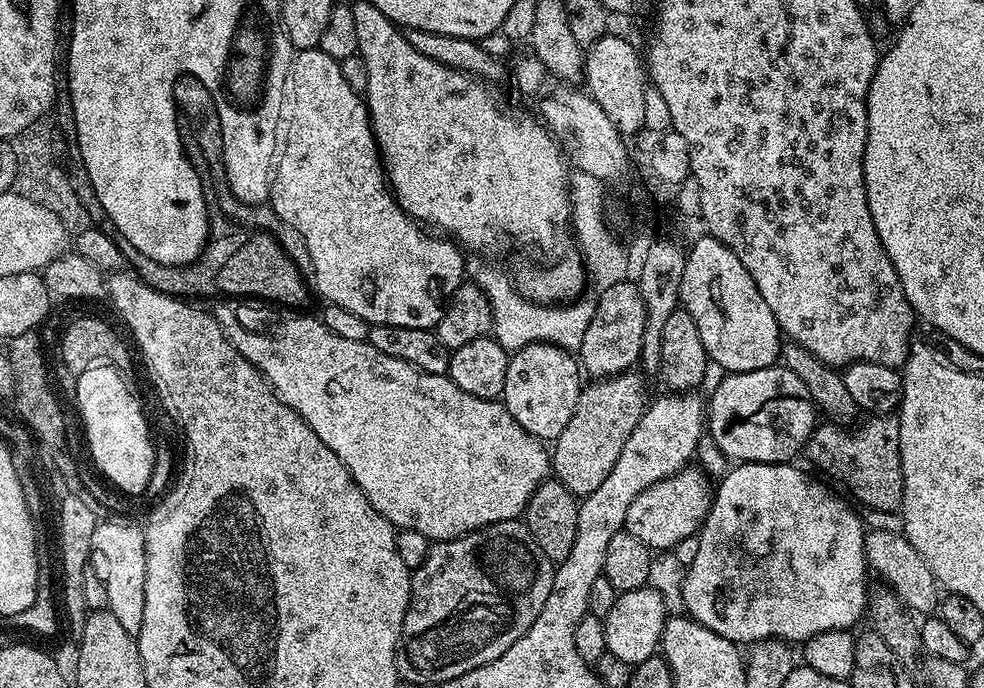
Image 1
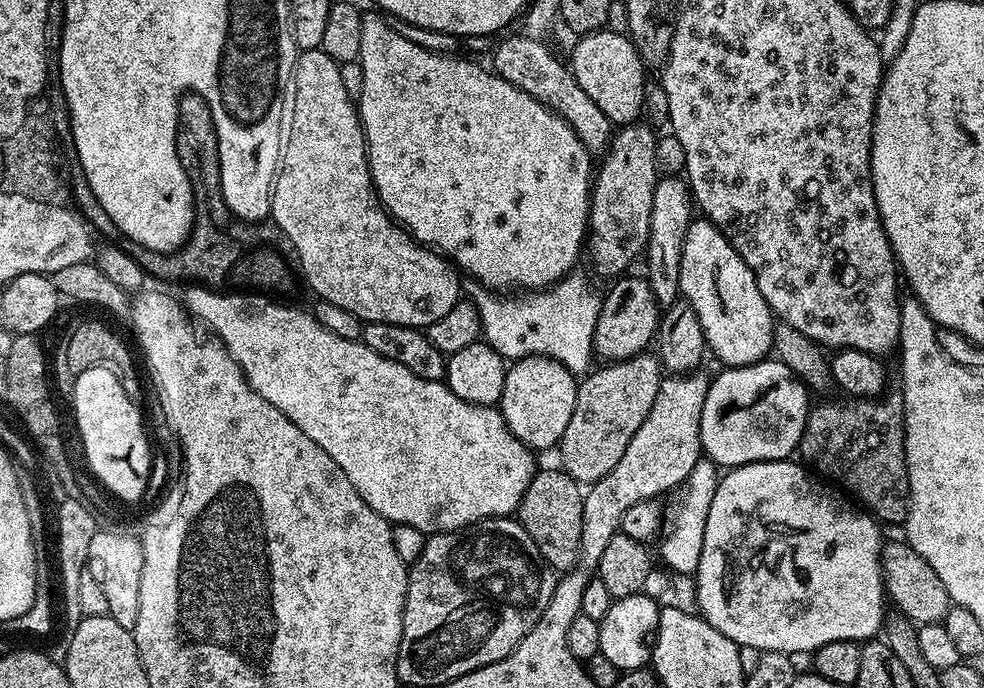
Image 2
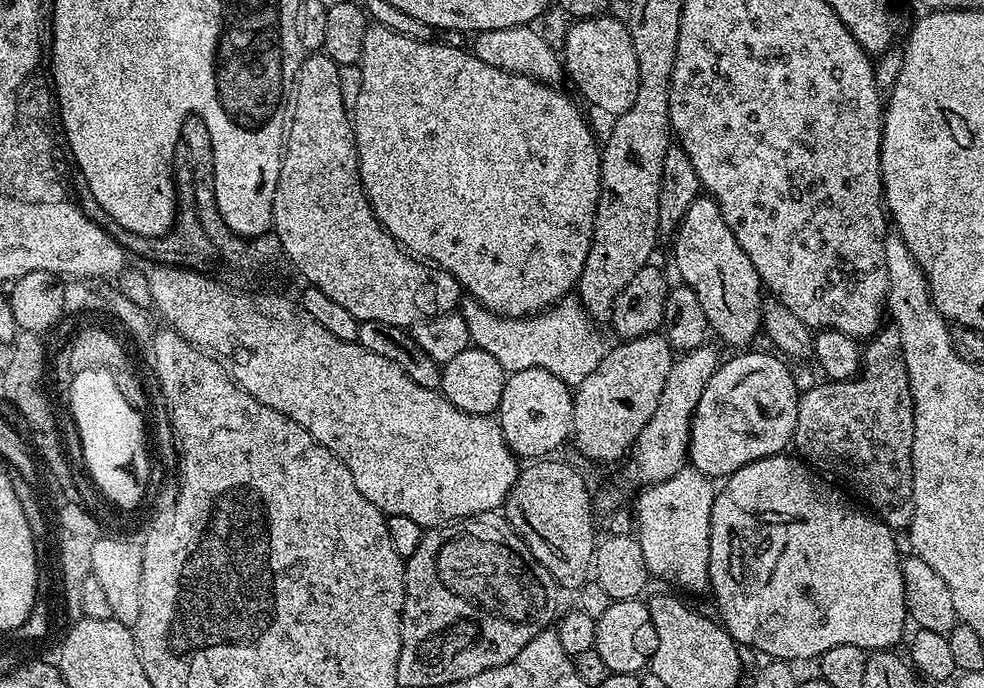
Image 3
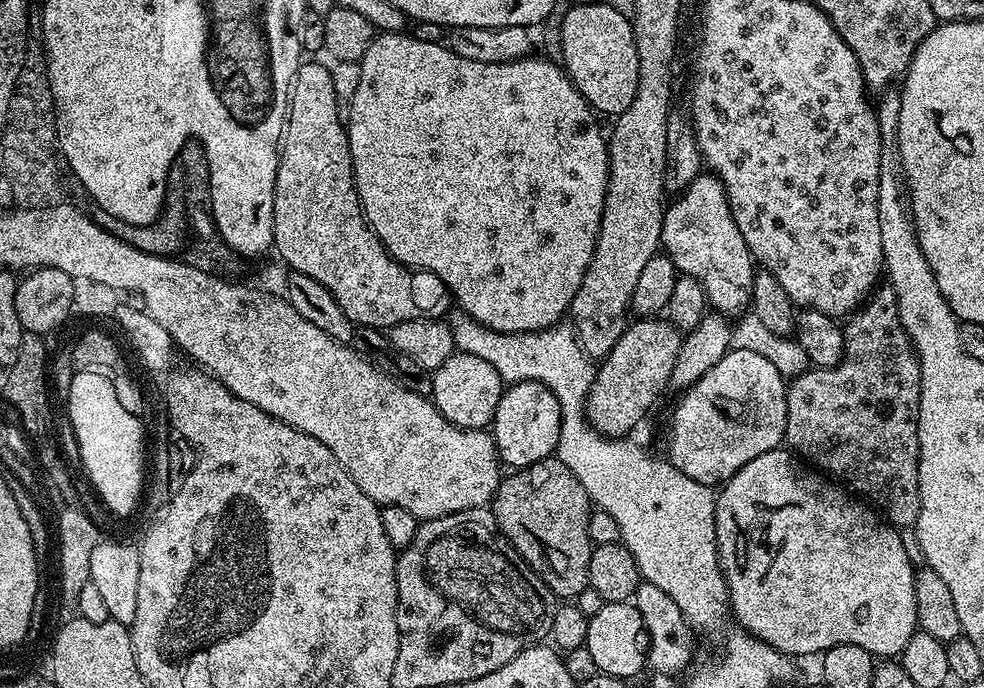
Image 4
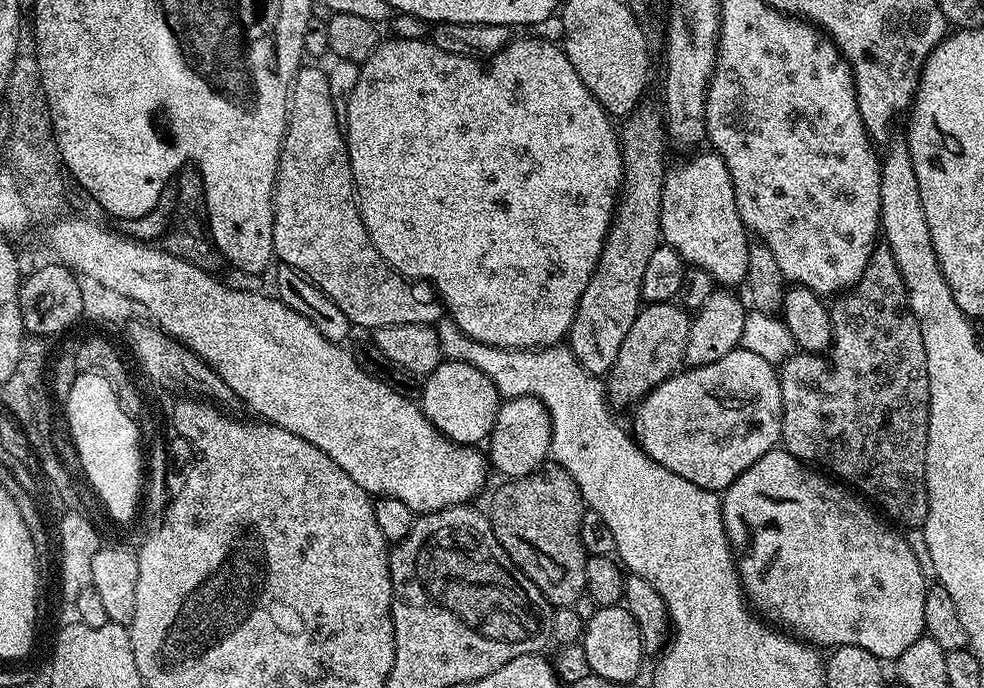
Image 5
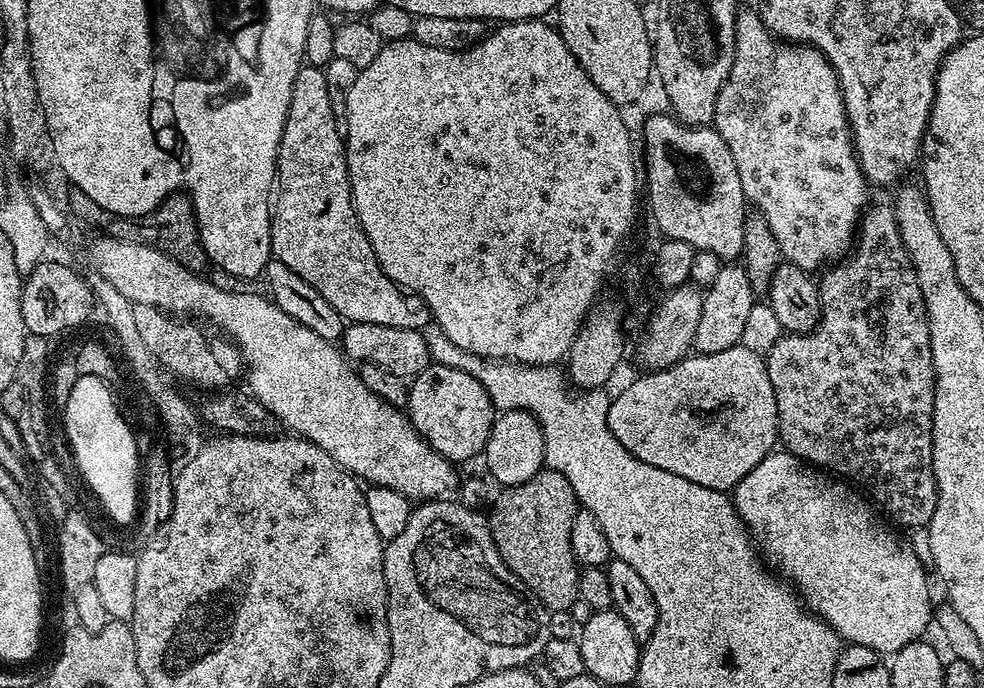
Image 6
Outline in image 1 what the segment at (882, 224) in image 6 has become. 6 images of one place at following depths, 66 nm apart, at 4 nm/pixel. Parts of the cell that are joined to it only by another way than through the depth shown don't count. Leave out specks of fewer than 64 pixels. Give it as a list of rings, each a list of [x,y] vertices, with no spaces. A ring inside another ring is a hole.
[[[891,414],[873,415],[866,420],[852,429],[840,422],[817,423],[806,445],[806,457],[826,475],[841,480],[866,507],[899,513],[904,507],[899,419]]]

